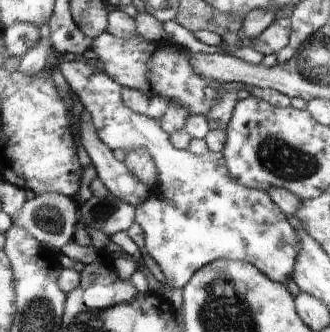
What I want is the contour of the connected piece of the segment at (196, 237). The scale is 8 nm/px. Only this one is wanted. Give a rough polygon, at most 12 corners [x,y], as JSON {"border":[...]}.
{"border":[[60,61],[97,135],[144,147],[144,246],[182,289],[213,260],[292,279],[297,233],[222,152],[173,147],[116,80]]}

